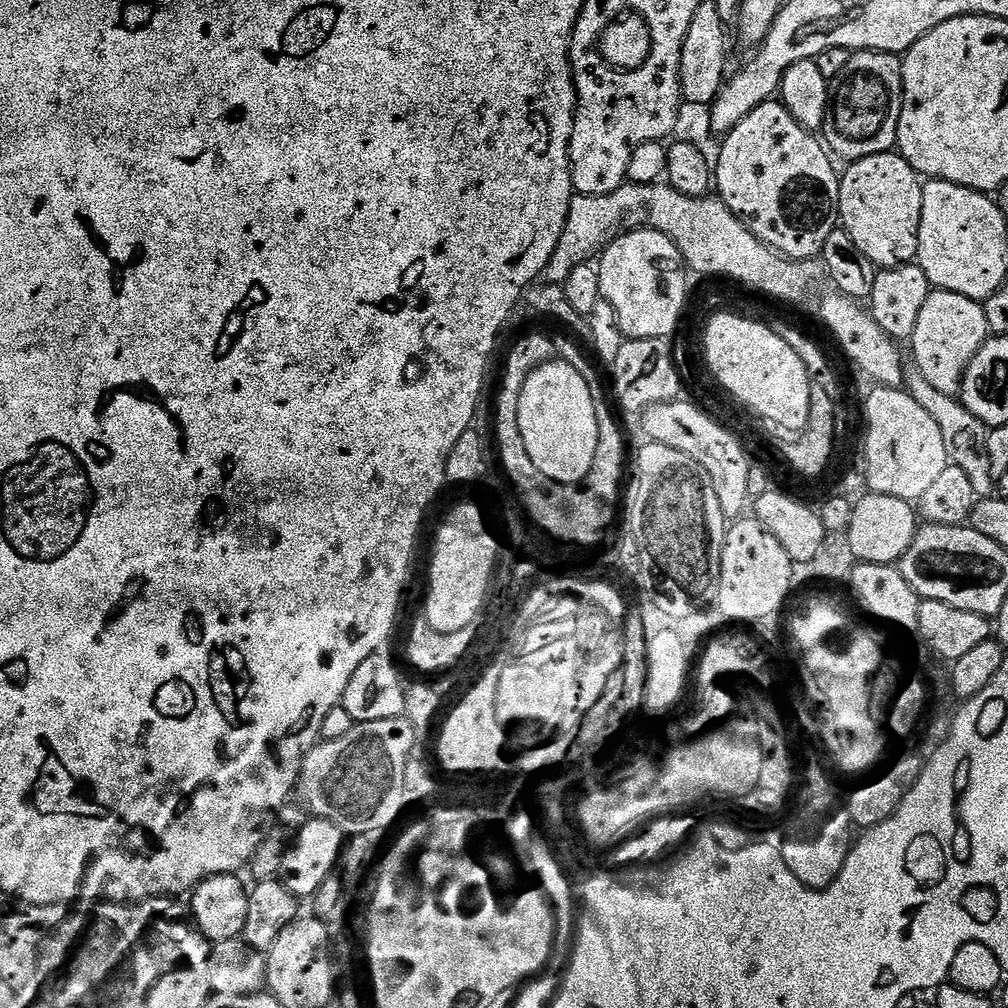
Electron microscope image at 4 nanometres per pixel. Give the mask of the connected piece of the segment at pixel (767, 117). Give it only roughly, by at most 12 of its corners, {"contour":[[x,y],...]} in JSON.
{"contour":[[773,98],[723,137],[714,188],[763,244],[817,259],[829,149]]}

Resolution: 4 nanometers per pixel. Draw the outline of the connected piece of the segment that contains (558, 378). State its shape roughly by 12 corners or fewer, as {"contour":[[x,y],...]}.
{"contour":[[539,364],[518,398],[530,462],[559,484],[594,466],[599,425],[586,378]]}

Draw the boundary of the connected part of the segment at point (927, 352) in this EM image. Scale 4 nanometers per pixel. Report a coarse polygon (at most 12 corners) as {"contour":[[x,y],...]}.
{"contour":[[933,290],[915,371],[955,397],[989,336],[981,301]]}

